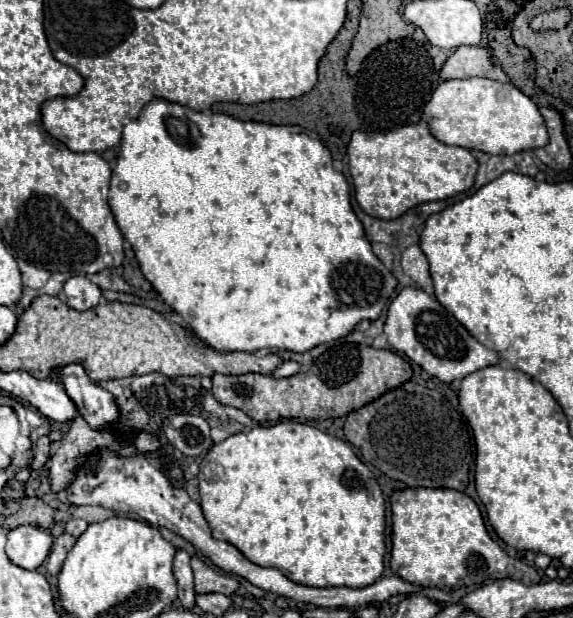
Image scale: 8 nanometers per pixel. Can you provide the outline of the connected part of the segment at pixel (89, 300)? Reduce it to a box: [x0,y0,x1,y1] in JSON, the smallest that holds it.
[64,276,102,310]

